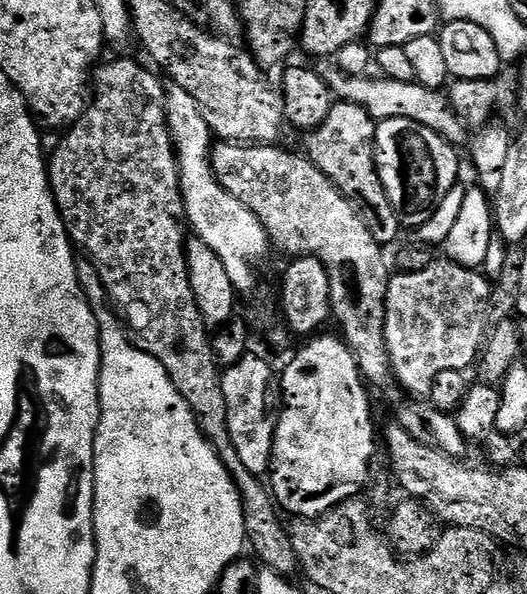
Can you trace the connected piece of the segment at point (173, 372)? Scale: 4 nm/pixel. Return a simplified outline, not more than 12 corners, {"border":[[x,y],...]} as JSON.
{"border":[[133,59],[47,170],[129,338],[167,369],[241,495],[256,562],[296,576],[239,461],[185,260],[166,84]]}

